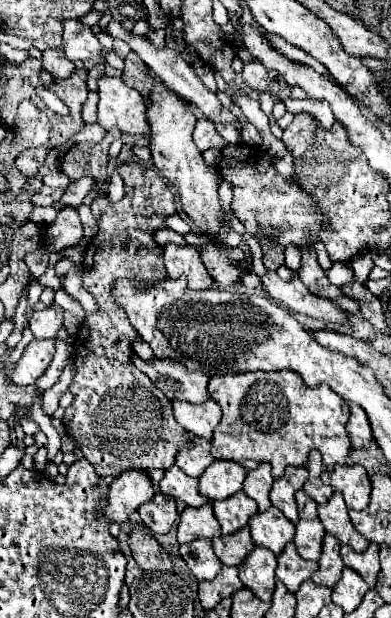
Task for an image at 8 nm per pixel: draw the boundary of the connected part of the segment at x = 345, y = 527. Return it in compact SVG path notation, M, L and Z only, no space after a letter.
M334 491L330 501L318 507L318 517L326 533L334 535L340 543L350 545L358 553L362 553L368 547L368 541L362 535L358 535L358 531L354 531L354 525L350 523L350 517L348 517L348 507L340 491Z

